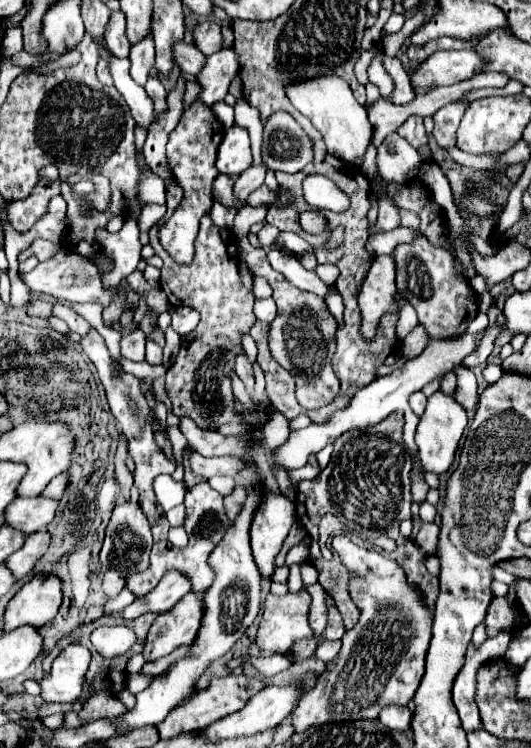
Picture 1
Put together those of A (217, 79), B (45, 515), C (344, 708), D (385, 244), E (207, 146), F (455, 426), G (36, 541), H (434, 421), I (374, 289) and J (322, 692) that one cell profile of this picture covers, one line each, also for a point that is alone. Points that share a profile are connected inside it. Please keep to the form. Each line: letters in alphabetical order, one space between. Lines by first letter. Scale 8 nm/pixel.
A
B
C J
D
E
F H
G
I

